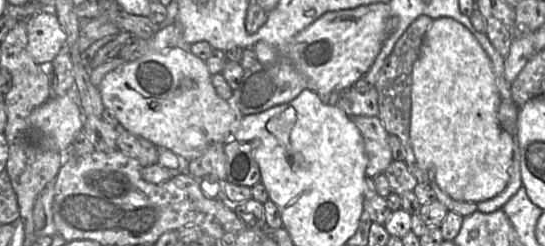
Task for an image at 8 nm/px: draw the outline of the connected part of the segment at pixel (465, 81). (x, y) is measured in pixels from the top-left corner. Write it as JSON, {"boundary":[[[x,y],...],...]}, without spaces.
{"boundary":[[[454,18],[435,19],[413,65],[410,142],[419,167],[453,199],[477,204],[498,195],[510,179],[513,138],[498,121],[501,100],[492,62],[475,36]]]}

